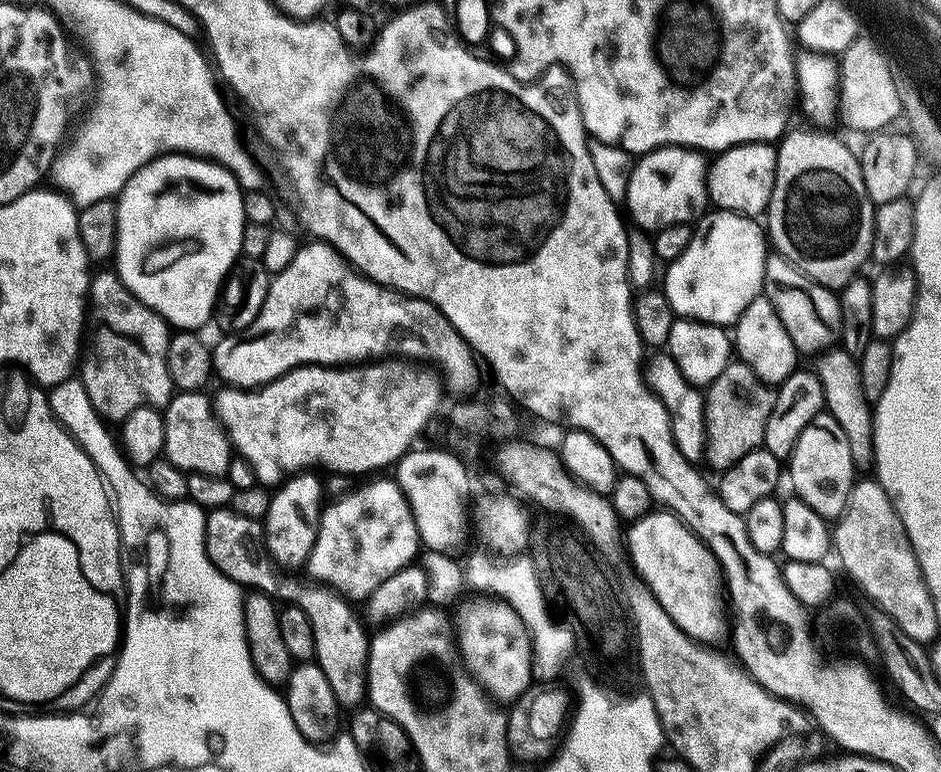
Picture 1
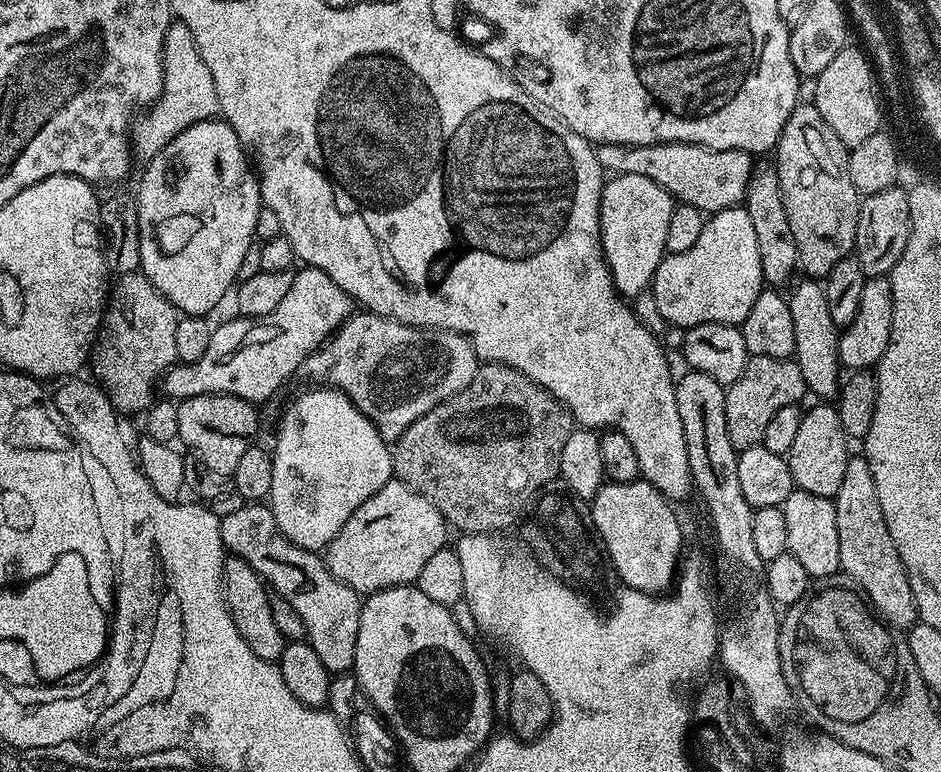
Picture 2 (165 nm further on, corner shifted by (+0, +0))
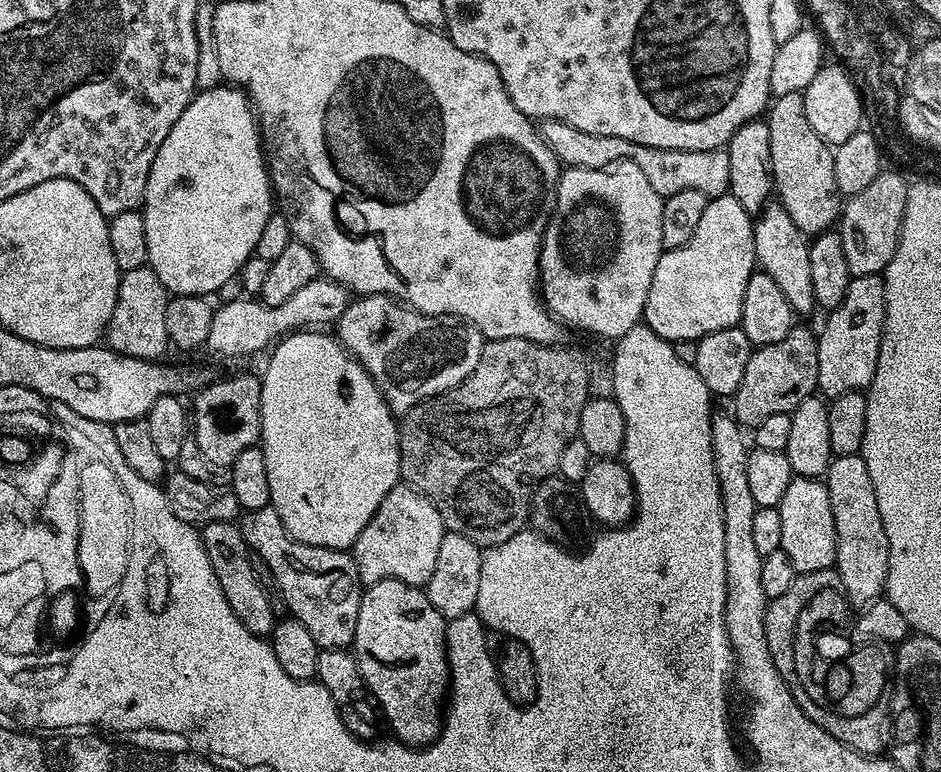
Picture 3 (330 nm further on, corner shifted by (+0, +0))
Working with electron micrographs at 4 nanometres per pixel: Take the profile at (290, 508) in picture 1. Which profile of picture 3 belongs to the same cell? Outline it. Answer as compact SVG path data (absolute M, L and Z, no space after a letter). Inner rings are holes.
M301 330L293 332L281 339L271 349L272 357L268 365L262 371L262 383L260 386L260 439L259 447L264 449L266 458L266 478L270 481L270 507L276 511L278 518L282 518L284 528L293 540L318 546L319 548L351 549L353 542L366 530L366 522L374 518L378 506L382 506L382 498L394 490L396 484L401 483L400 475L400 430L397 417L384 400L384 395L378 390L378 386L370 378L366 369L358 363L355 356L344 349L344 345L336 339L335 335L328 336L324 330Z

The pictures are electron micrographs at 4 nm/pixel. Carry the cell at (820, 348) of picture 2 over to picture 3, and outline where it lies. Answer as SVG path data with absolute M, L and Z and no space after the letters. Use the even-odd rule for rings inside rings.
M769 203L763 212L755 217L752 225L754 234L754 250L759 271L770 274L774 282L786 294L786 302L790 302L793 313L808 312L817 307L814 298L814 286L810 282L810 243L809 237L798 226L794 226L794 218L786 214L779 203Z

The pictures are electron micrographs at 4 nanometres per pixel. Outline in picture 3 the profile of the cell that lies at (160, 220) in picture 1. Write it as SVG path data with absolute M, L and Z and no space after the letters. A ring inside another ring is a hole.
M217 86L197 91L192 101L182 110L182 118L170 126L170 134L166 134L166 142L158 150L154 158L154 166L150 170L150 178L146 184L146 194L142 205L144 221L146 222L146 250L148 251L147 267L158 274L158 282L172 296L202 296L205 298L219 293L222 282L230 282L230 278L238 275L243 264L247 262L256 250L258 237L266 222L274 214L274 193L272 183L268 177L268 165L264 159L264 145L260 135L258 117L250 103L249 97L235 86Z

